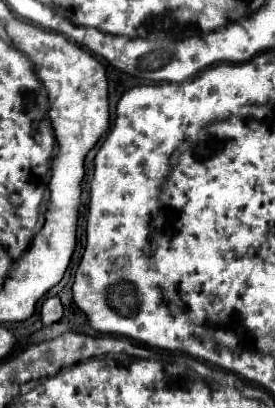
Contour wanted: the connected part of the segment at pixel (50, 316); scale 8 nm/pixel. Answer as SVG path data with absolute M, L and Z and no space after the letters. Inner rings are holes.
M48 297L42 303L42 323L44 325L52 325L56 321L60 321L62 317L62 303L58 297Z

